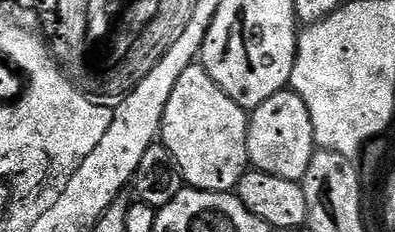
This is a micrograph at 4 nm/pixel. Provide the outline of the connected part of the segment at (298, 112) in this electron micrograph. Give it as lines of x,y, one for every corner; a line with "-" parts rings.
286,88
263,100
249,114
249,131
247,132
247,152
249,166
254,170
262,170
271,176
279,176
283,180
300,182
305,177
315,153
313,141
313,125
311,112
307,112
307,104
292,88

